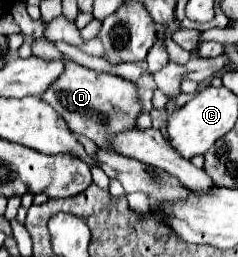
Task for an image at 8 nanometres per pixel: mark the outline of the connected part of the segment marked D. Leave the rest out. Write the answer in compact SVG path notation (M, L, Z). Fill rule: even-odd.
M38 39L32 47L32 55L44 57L44 61L64 61L64 73L44 91L40 99L48 101L48 105L52 105L56 113L64 117L64 121L74 133L86 135L98 147L108 149L106 135L126 131L128 127L136 123L138 113L140 113L140 103L138 103L136 85L132 81L126 81L110 73L100 73L100 71L80 67L78 63L62 57L60 51L54 49L54 45L48 39Z

